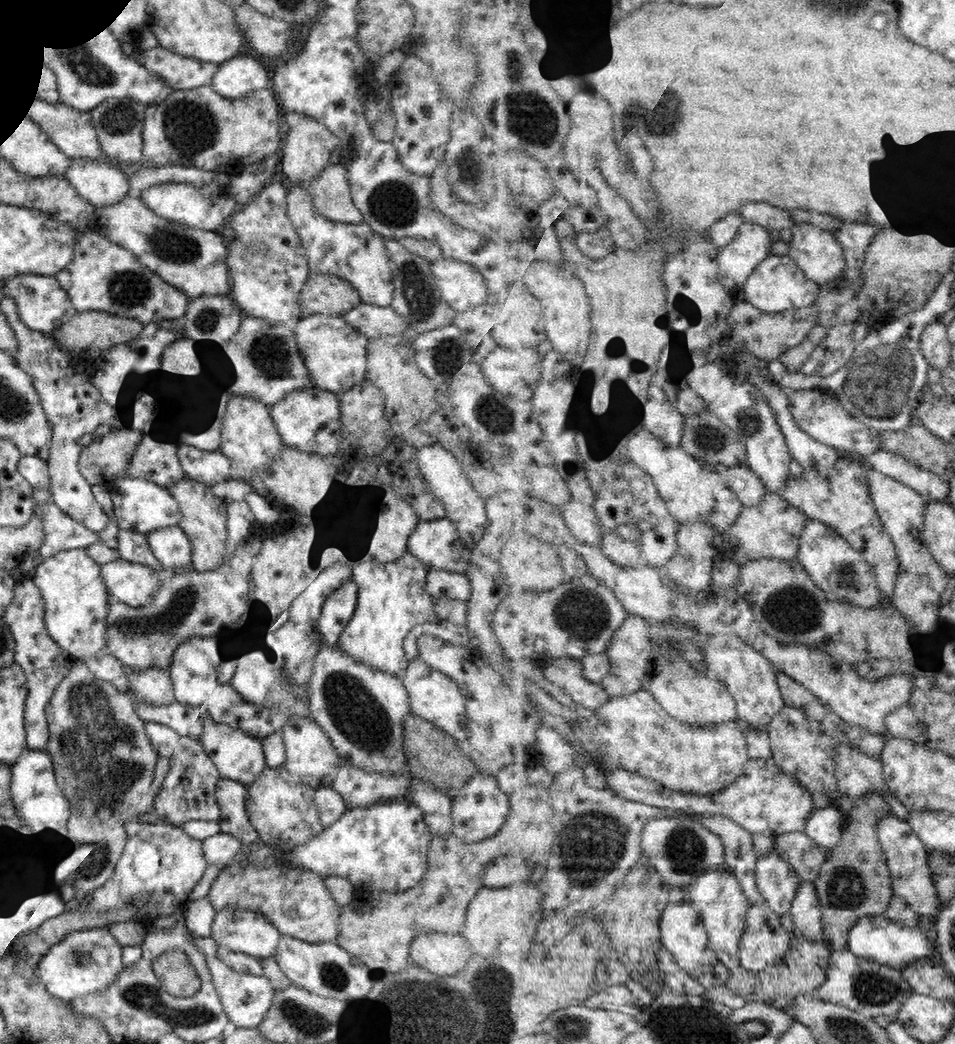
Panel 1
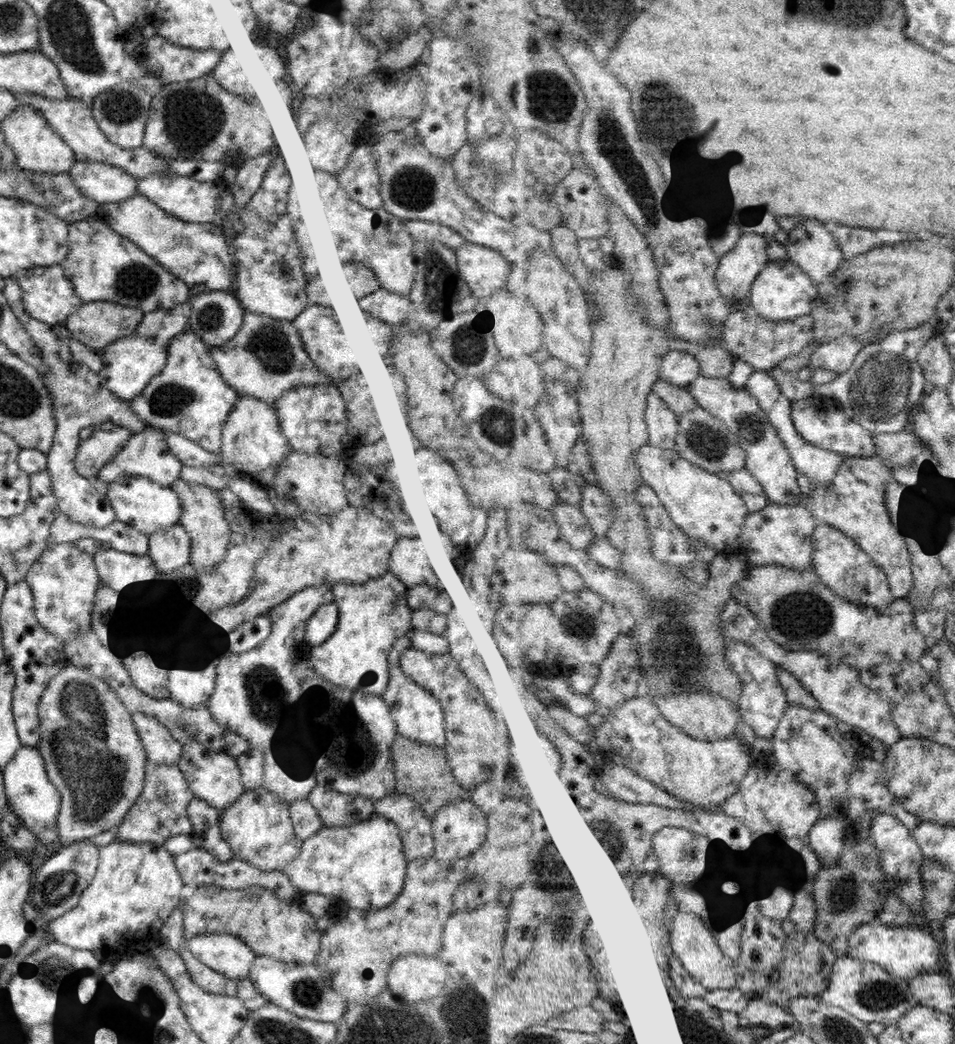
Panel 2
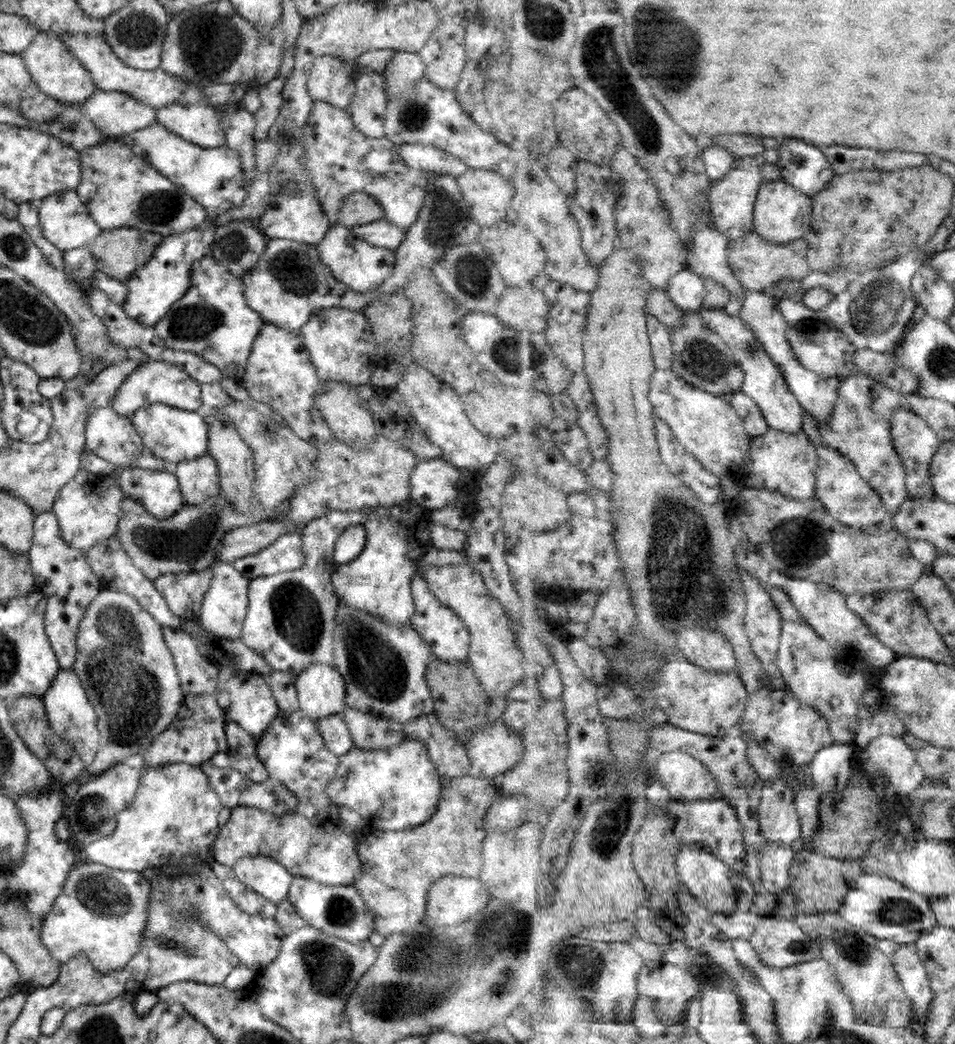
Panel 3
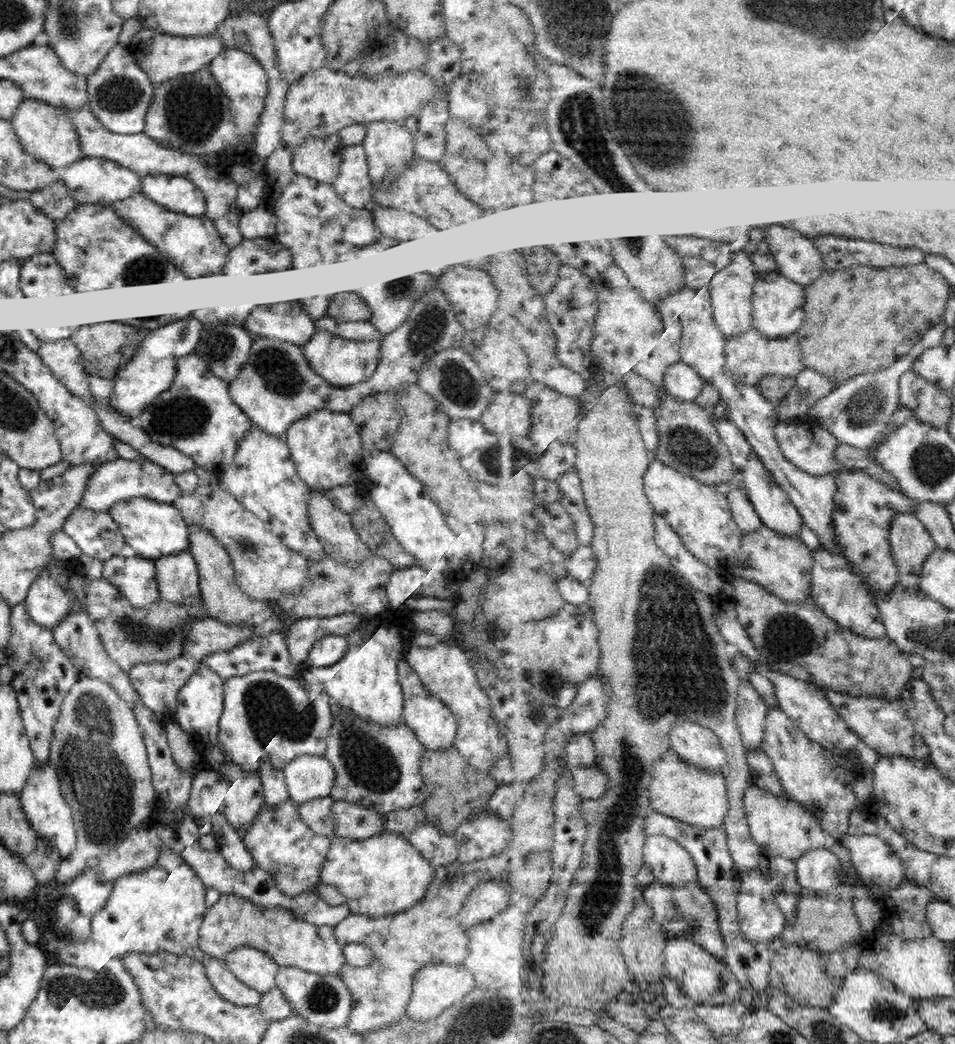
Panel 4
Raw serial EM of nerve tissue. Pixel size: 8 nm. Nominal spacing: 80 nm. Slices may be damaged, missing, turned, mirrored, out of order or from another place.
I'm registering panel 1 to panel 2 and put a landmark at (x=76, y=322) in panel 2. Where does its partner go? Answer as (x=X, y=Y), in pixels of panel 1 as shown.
(x=72, y=331)

